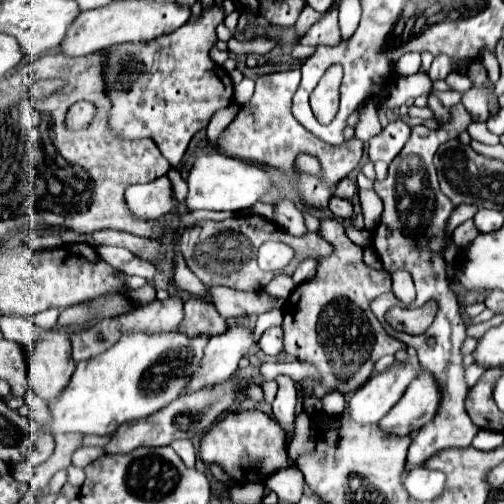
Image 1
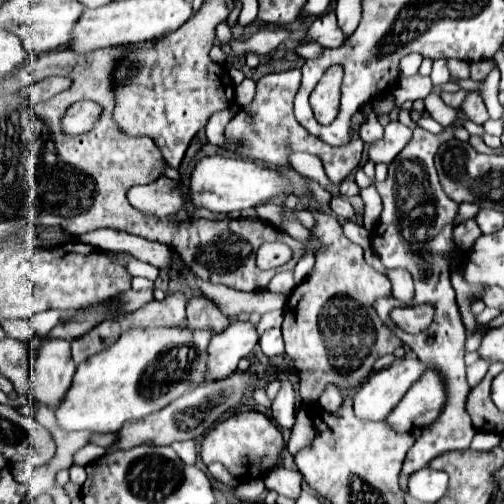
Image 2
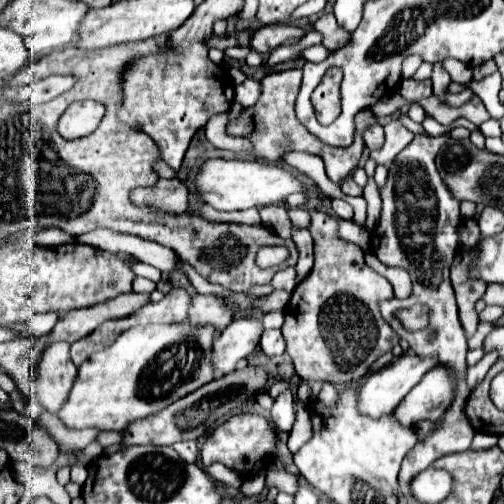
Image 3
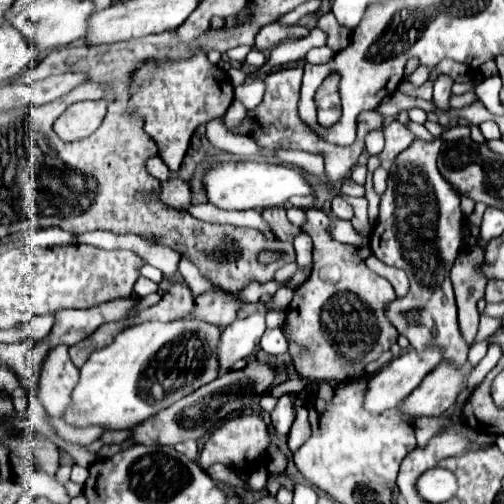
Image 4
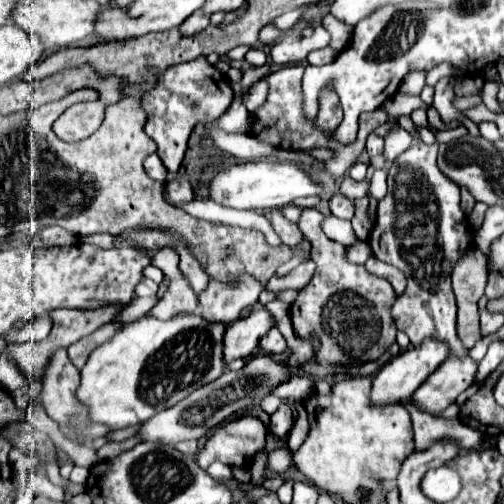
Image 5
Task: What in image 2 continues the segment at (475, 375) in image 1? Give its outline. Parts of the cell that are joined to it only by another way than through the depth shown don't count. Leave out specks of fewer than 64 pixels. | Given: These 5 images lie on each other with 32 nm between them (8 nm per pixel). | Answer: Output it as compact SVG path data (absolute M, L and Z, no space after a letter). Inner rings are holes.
M478 360L476 364L468 366L466 378L468 378L468 384L470 384L470 388L474 388L474 386L476 386L476 384L478 384L478 382L484 378L484 374L486 374L488 366L490 366L490 360Z

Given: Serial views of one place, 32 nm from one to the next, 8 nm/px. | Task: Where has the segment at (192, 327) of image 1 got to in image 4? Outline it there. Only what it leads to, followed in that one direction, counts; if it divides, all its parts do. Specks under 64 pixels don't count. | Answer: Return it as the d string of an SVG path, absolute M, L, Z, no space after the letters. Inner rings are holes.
M256 281L248 282L240 292L230 292L220 286L214 286L206 294L196 296L194 318L226 328L236 320L238 310L244 304L257 303L260 296L262 296L262 284Z

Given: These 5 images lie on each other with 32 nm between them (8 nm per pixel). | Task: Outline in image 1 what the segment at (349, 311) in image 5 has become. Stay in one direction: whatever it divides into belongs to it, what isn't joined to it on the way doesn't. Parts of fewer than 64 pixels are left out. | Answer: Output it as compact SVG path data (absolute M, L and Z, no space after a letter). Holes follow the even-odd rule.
M320 218L318 234L332 246L332 252L324 258L318 258L316 276L310 282L296 286L296 290L288 296L288 300L284 304L284 322L282 322L284 350L290 356L294 352L294 358L316 366L316 370L320 372L320 380L312 382L308 386L308 392L314 398L322 398L332 388L340 390L340 392L350 392L350 390L360 388L372 376L376 360L404 348L404 344L400 340L396 340L384 332L384 326L376 320L374 312L370 310L370 302L374 298L382 296L384 292L390 292L390 278L388 278L390 274L378 272L364 264L362 248L348 240L348 236L344 234L344 226L336 218Z

